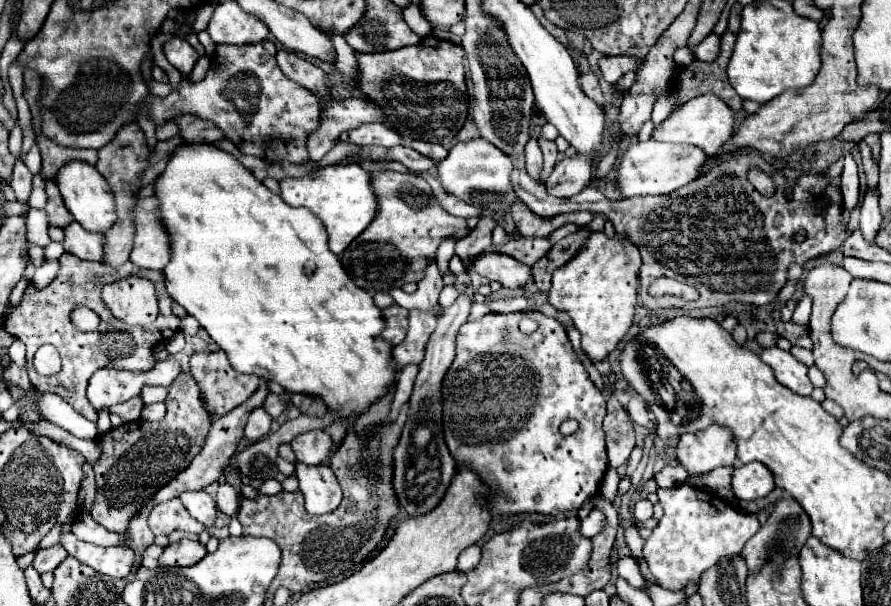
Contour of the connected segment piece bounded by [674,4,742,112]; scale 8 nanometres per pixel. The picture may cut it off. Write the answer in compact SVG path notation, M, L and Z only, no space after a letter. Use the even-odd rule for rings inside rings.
M734 4L732 10L730 10L730 22L728 22L728 28L726 32L722 34L722 46L720 46L720 54L714 62L702 62L702 60L694 60L690 66L686 68L680 68L678 70L678 76L676 76L676 90L680 92L680 104L684 104L684 100L690 100L690 98L696 98L696 96L702 96L702 94L708 94L712 90L714 96L720 96L726 104L730 104L730 108L734 108L736 112L742 112L742 98L734 92L734 88L730 88L730 82L726 80L726 64L732 56L732 48L734 48L734 40L738 38L738 30L740 30L740 14L742 14L742 6L740 4Z

